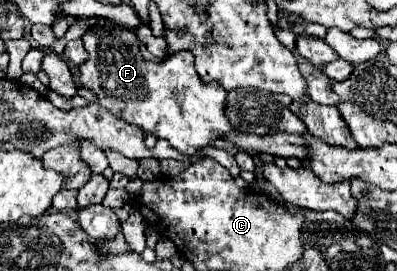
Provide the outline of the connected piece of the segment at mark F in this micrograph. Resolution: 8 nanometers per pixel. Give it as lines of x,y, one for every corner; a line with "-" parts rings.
99,20
81,36
81,40
89,54
89,58
83,64
79,64
81,86
95,92
97,104
105,106
111,114
117,114
117,118
135,124
157,138
167,140
175,150
187,156
193,156
203,146
209,146
215,138
221,138
225,132
233,130
231,122
223,112
225,90
217,82
203,84
199,80
193,66
193,54
189,50
181,50
181,54
171,54
161,62
145,60
139,48
139,38
131,30
117,26
111,20

